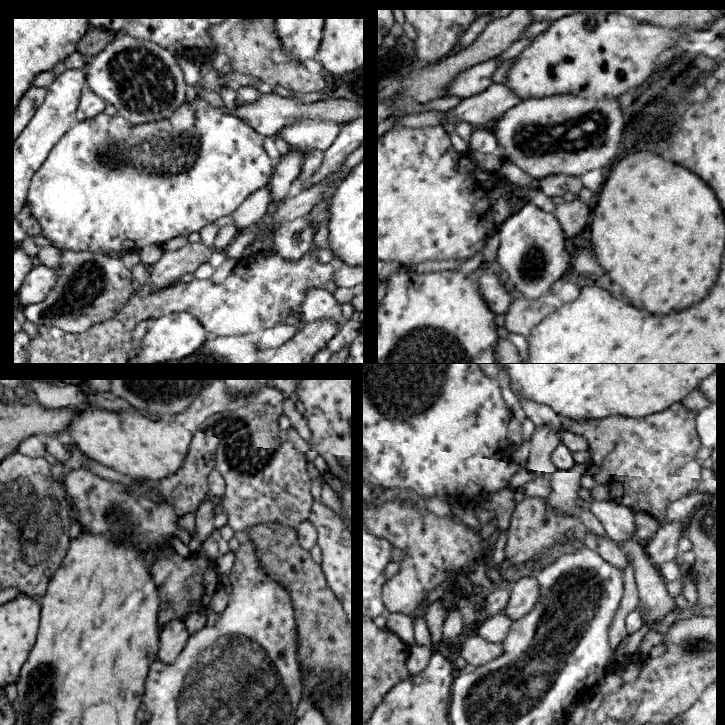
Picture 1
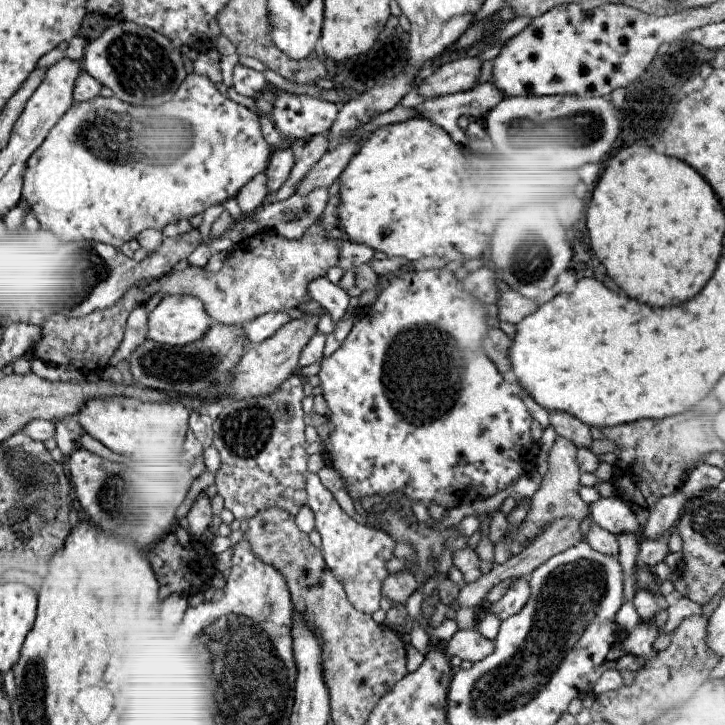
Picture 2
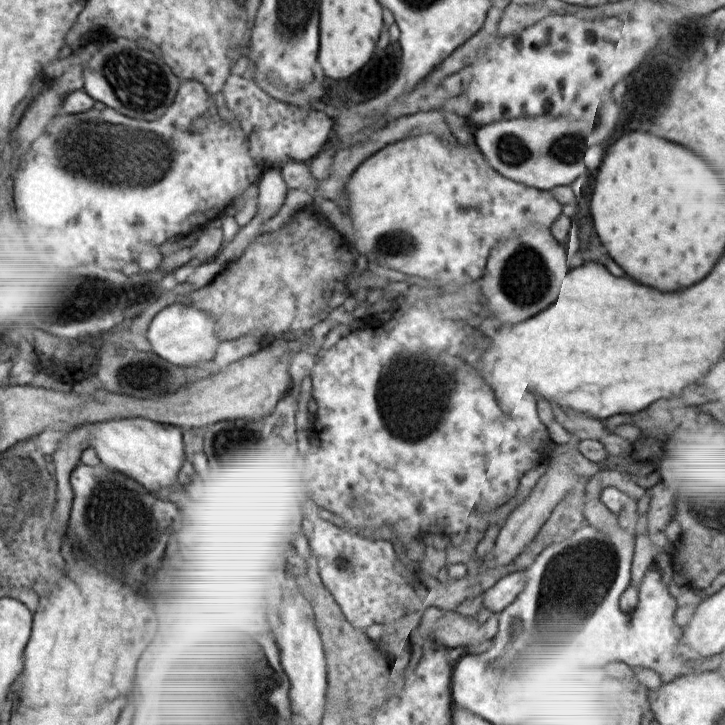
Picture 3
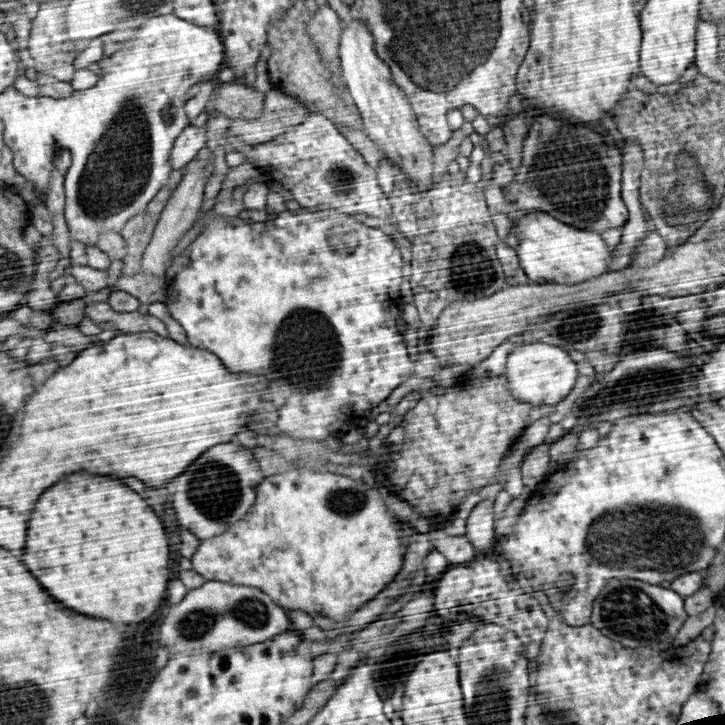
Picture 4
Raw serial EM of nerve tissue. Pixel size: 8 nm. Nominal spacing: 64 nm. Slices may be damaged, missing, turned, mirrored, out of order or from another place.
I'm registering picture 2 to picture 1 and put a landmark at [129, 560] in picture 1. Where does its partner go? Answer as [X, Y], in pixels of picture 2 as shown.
[129, 541]

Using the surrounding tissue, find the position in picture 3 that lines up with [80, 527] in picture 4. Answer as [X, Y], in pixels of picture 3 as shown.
[675, 236]

